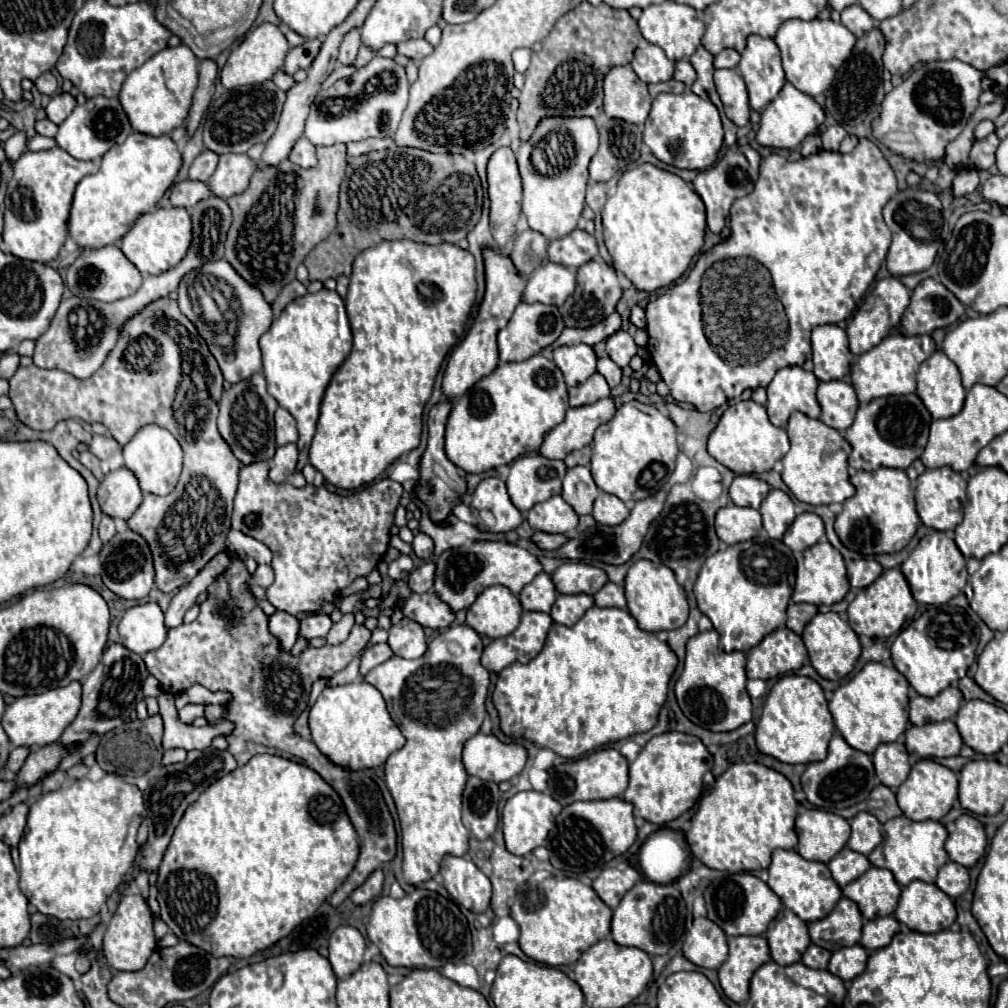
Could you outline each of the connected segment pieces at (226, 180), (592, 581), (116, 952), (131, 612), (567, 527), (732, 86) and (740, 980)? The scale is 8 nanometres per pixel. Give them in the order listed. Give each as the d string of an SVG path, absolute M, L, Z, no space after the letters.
M222 154L216 172L210 176L208 186L220 198L230 198L248 188L256 170L256 162L248 154Z
M564 562L552 574L552 582L558 594L588 594L594 596L606 582L606 572L588 564Z
M124 894L104 934L104 946L102 946L104 958L108 960L110 968L118 972L136 972L144 968L154 948L156 948L156 936L152 930L152 914L148 904L140 894Z
M156 602L136 604L128 608L126 614L122 616L118 632L122 644L140 656L150 650L156 650L166 640L164 612Z
M552 496L550 500L536 504L526 514L526 520L534 530L548 534L566 534L578 526L578 514L562 500L562 496Z
M716 70L714 82L722 98L726 116L736 126L750 124L750 102L748 102L748 92L742 76L736 70Z
M730 936L728 948L730 956L718 968L718 980L726 998L740 1004L748 1000L750 970L754 972L766 964L770 960L770 950L764 936Z

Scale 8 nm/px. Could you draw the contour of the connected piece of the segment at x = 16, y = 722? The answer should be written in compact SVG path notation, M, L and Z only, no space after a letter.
M70 682L64 688L54 688L44 694L16 698L6 708L2 726L4 726L12 746L32 746L32 744L46 746L46 744L56 742L60 738L60 734L64 732L64 726L68 726L68 722L72 722L72 718L76 718L76 714L80 712L80 702L82 702L80 682Z

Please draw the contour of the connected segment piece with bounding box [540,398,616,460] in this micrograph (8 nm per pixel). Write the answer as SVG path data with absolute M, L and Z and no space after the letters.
M604 398L588 406L568 408L566 418L544 438L540 456L552 460L564 460L572 450L580 450L592 442L594 430L608 422L616 412L614 400Z

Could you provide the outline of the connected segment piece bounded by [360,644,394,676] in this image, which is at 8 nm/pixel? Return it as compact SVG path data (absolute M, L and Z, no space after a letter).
M374 644L374 646L370 646L370 648L362 654L362 658L360 658L360 674L366 676L374 666L386 662L386 660L392 658L392 656L394 656L394 654L392 654L392 648L390 648L388 644Z

